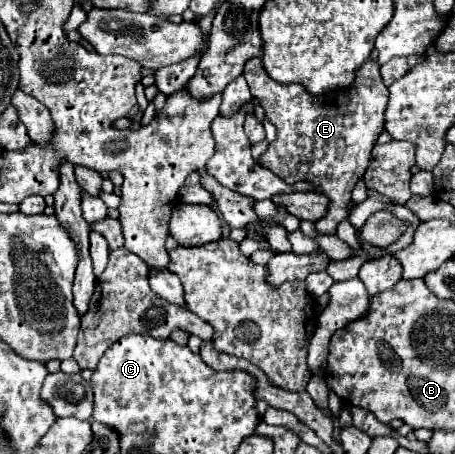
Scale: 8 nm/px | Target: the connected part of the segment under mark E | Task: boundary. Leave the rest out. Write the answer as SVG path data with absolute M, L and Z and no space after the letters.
M258 56L246 62L244 78L252 96L266 110L268 120L278 130L276 140L262 154L260 162L284 182L308 180L316 186L316 192L326 194L332 204L328 214L314 226L318 234L336 234L338 222L348 218L350 192L364 174L374 142L384 130L388 88L382 84L380 64L376 60L362 64L362 68L356 71L356 80L352 84L356 90L352 94L332 92L320 98L308 94L300 84L280 86L278 82L272 82Z

